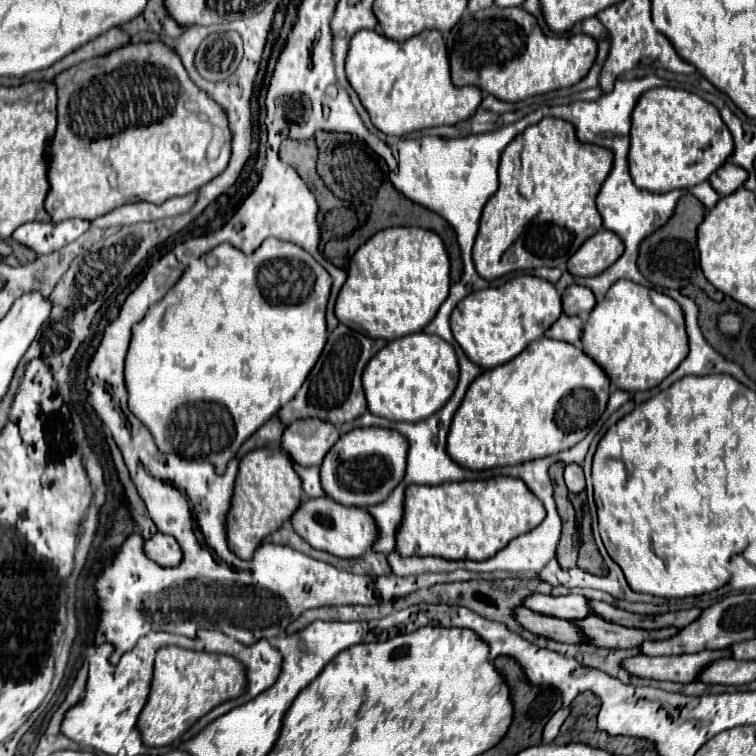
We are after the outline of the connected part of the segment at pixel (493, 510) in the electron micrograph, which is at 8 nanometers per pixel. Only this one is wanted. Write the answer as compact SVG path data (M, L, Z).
M513 477L441 483L437 487L409 485L403 507L403 521L395 537L397 553L401 557L435 555L443 559L485 561L513 537L535 529L545 519L541 501L521 479Z

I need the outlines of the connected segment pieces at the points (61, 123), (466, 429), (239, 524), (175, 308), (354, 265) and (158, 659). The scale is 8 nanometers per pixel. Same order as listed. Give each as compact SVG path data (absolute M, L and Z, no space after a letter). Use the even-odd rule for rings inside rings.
M153 41L153 43L137 43L137 45L123 45L121 49L109 51L101 57L93 57L89 61L83 61L79 65L73 65L65 71L61 71L53 83L57 85L57 129L53 139L47 139L47 179L51 181L51 189L47 193L47 203L45 209L51 215L53 223L59 223L63 219L95 219L101 217L125 203L135 203L135 201L149 201L149 203L163 203L171 197L177 195L187 195L197 191L201 185L205 185L207 181L211 181L213 177L217 177L219 173L223 173L223 169L227 167L229 155L231 155L231 133L227 127L227 115L225 111L207 97L207 93L199 91L197 85L189 79L181 59L177 57L175 51L171 51L169 47L165 47L161 41Z
M539 337L539 341L527 345L519 357L513 357L509 363L485 371L469 385L451 421L447 453L459 467L471 471L507 467L555 455L559 451L571 449L589 433L589 425L605 411L607 399L609 379L591 357L565 341Z
M261 447L249 451L241 463L233 487L231 509L227 513L227 543L239 559L251 559L259 541L277 531L301 501L301 479L293 471L289 457L281 449Z
M267 237L267 241L263 241L263 245L259 249L255 249L255 253L249 253L249 255L241 253L239 249L235 249L229 243L223 243L223 245L215 247L213 251L209 251L207 255L203 255L201 259L187 265L187 269L183 271L183 277L179 277L177 285L171 287L167 297L163 297L163 301L157 301L155 305L151 305L151 309L147 309L143 321L135 323L135 329L131 329L131 345L129 345L127 357L125 357L123 373L125 373L125 385L127 385L127 403L131 407L131 413L153 435L157 449L161 453L175 453L185 459L201 459L201 461L205 459L211 465L215 465L217 473L221 473L225 469L225 465L233 459L233 455L237 453L241 443L251 433L255 433L271 415L275 415L279 411L279 407L283 403L287 403L299 391L305 377L317 363L317 359L325 347L325 341L327 341L325 307L327 307L329 291L331 291L331 275L305 249L301 249L293 243L287 243L287 241L279 241L275 237ZM181 411L185 415L187 425L177 423L177 415Z
M387 227L367 239L351 257L335 317L371 339L393 341L423 331L449 293L449 259L437 233L419 227Z
M161 647L155 655L147 705L137 719L137 729L143 743L147 747L173 745L199 717L203 717L215 705L231 697L239 697L243 683L243 665L235 657L199 653L181 647Z

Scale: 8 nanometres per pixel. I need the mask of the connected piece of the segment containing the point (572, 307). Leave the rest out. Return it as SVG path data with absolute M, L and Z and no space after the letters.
M569 285L561 293L563 301L563 313L565 315L579 315L579 313L589 313L595 307L595 295L587 287L579 285Z

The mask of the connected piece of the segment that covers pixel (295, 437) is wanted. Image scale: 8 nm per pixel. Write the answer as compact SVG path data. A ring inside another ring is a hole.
M321 419L293 421L281 437L281 447L291 455L297 465L321 465L325 453L339 439L335 425Z

